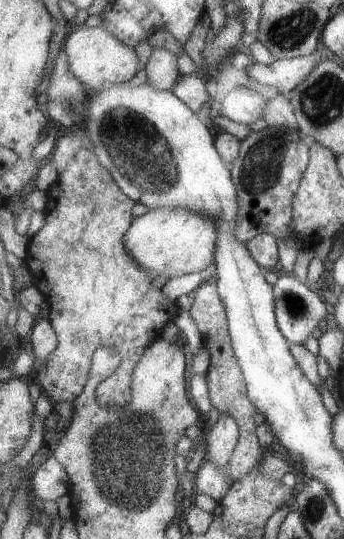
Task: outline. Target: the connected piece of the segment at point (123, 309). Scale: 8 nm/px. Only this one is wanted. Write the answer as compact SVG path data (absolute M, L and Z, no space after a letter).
M87 143L69 160L57 180L46 190L47 203L45 227L30 240L28 259L25 261L31 273L32 285L46 298L50 305L49 319L59 345L40 368L39 380L44 391L51 396L57 408L71 407L82 396L90 379L91 364L100 347L111 346L121 352L122 364L129 362L129 378L135 373L147 348L158 338L169 323L179 316L179 308L167 294L153 286L154 272L143 268L135 256L127 250L126 236L134 224L133 206L136 200L127 195L111 172L103 166L94 150Z

